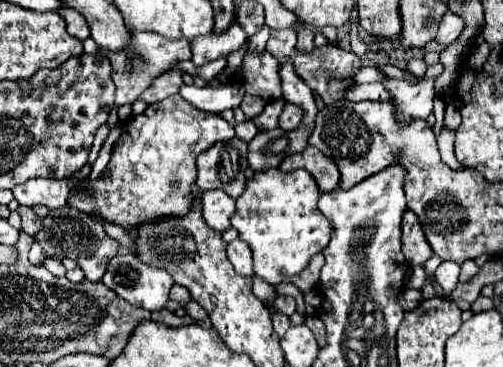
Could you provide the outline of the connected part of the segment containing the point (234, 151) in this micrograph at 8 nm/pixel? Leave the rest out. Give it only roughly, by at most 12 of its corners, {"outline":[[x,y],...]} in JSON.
{"outline":[[216,143],[196,157],[200,191],[240,197],[246,143]]}

